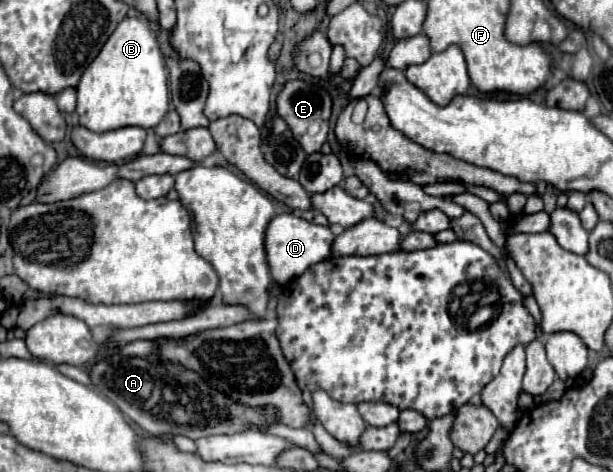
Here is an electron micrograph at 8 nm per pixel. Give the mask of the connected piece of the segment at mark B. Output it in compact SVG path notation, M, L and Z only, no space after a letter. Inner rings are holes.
M124 18L112 36L102 46L100 54L82 74L76 114L82 126L92 132L116 130L120 126L140 126L144 130L156 128L168 112L168 72L156 40L146 18Z

